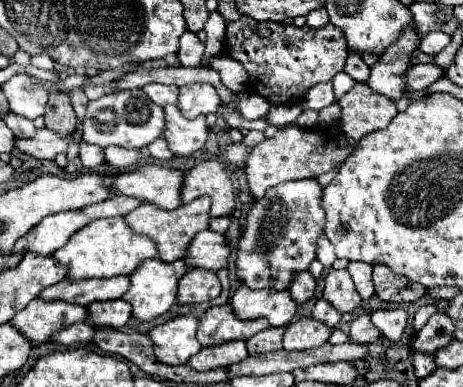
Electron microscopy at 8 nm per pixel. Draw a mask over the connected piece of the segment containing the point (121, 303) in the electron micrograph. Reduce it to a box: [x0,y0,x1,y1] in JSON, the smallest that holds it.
[89,300,131,328]

